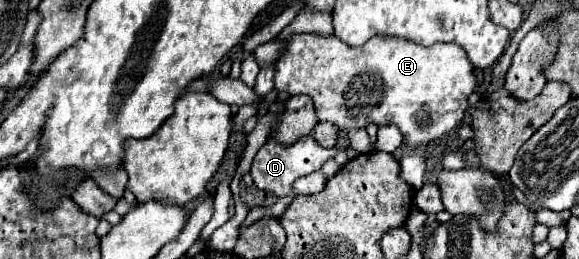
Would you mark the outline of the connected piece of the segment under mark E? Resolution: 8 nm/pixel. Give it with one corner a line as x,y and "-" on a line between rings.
298,33
288,37
286,47
274,63
274,87
288,95
310,95
314,99
314,111
318,121
332,123
340,133
352,129
366,129
370,123
396,125
402,131
404,143
398,147
398,161
402,151
414,151
414,147
426,145
434,139
444,137
460,125
468,107
466,99
476,87
474,69
462,47
454,43
434,43
430,47
414,43
412,39
398,39
392,35
376,35
362,47
350,47
336,35

